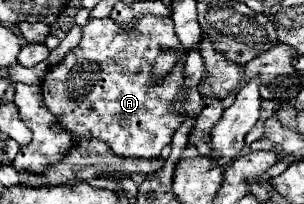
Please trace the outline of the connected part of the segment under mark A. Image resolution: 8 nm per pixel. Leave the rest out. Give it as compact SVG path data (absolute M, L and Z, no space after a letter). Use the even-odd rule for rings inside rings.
M142 16L136 30L126 34L120 26L116 26L110 18L90 18L90 22L82 28L82 42L64 56L62 62L54 64L42 82L44 102L50 112L56 114L56 122L52 124L54 132L64 132L74 140L106 140L106 144L120 158L160 158L160 150L170 144L174 132L184 122L184 116L172 112L176 102L186 100L186 84L184 84L184 60L188 50L182 50L180 40L176 40L176 30L170 18L162 16ZM162 52L174 52L176 64L166 78L154 82L152 64Z

